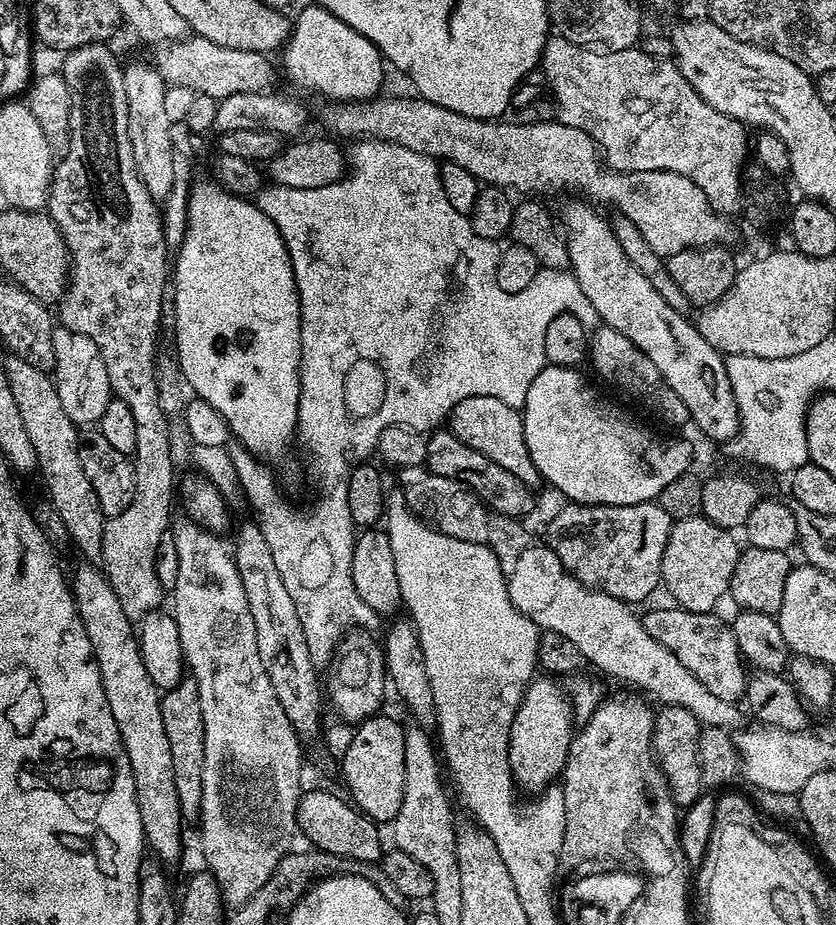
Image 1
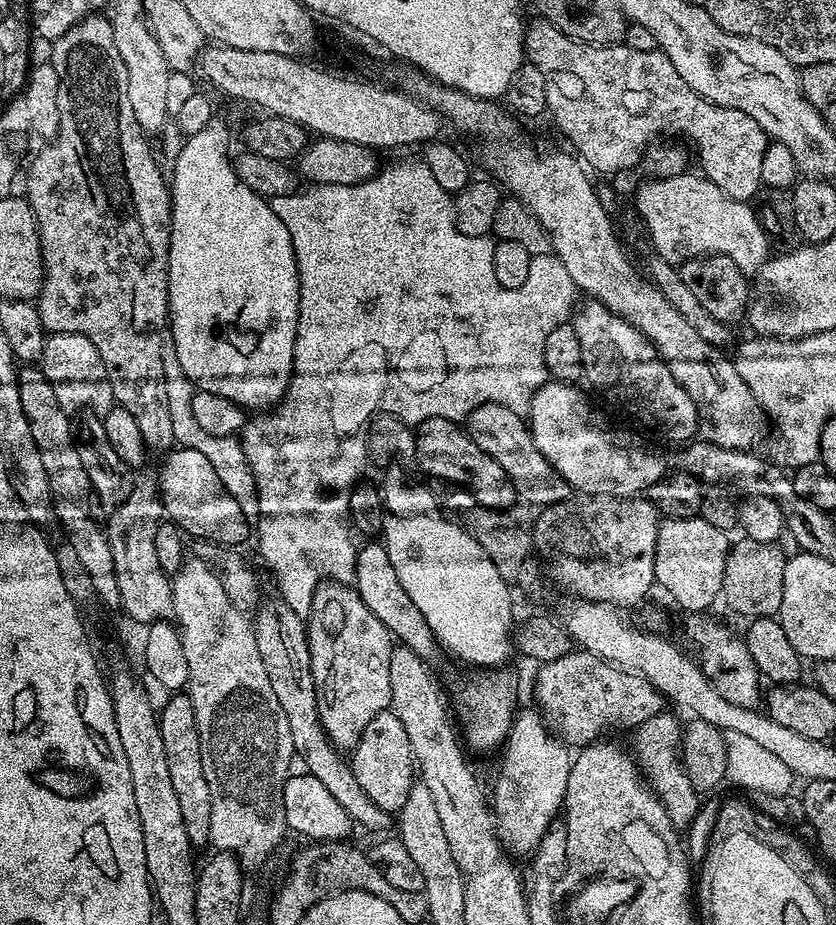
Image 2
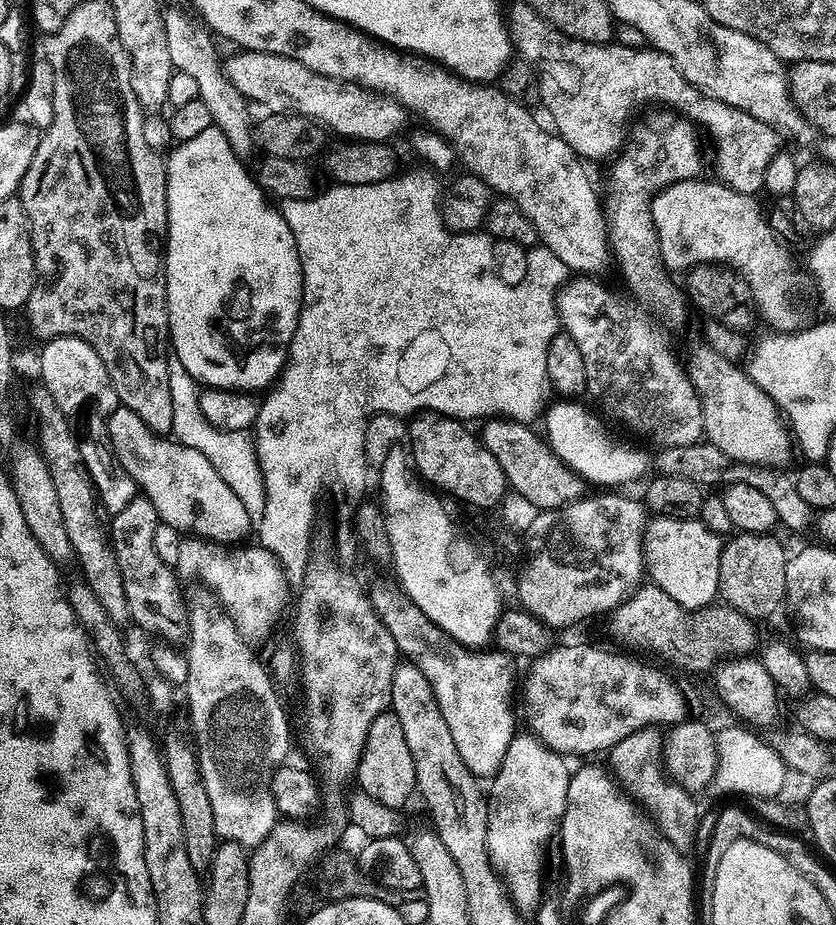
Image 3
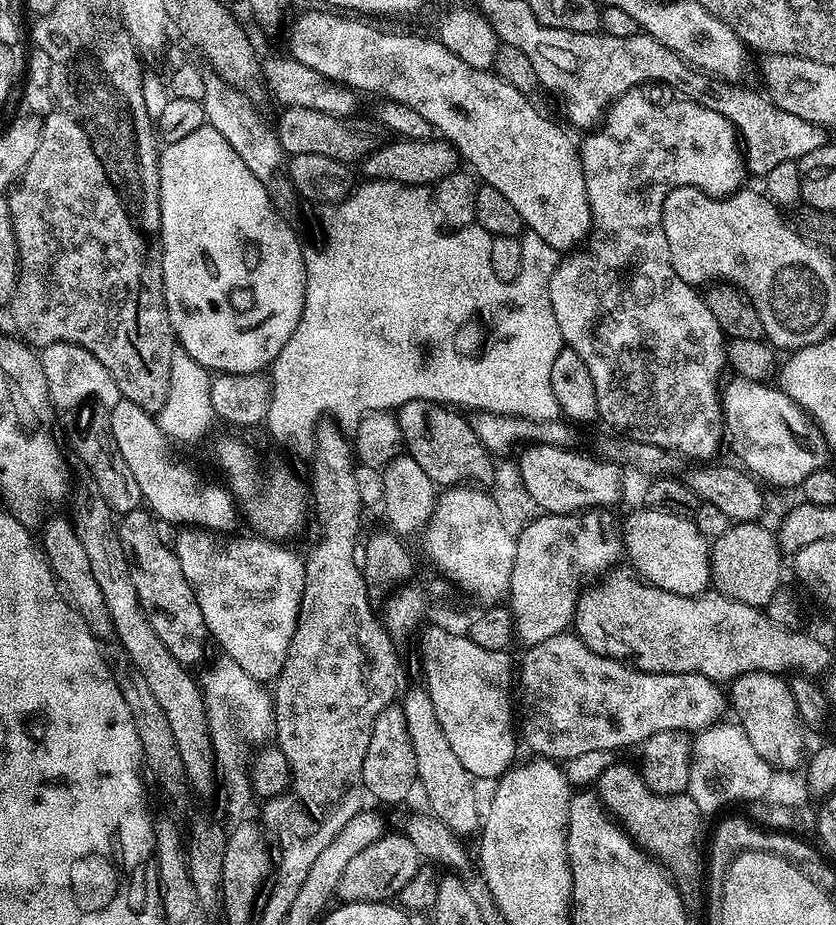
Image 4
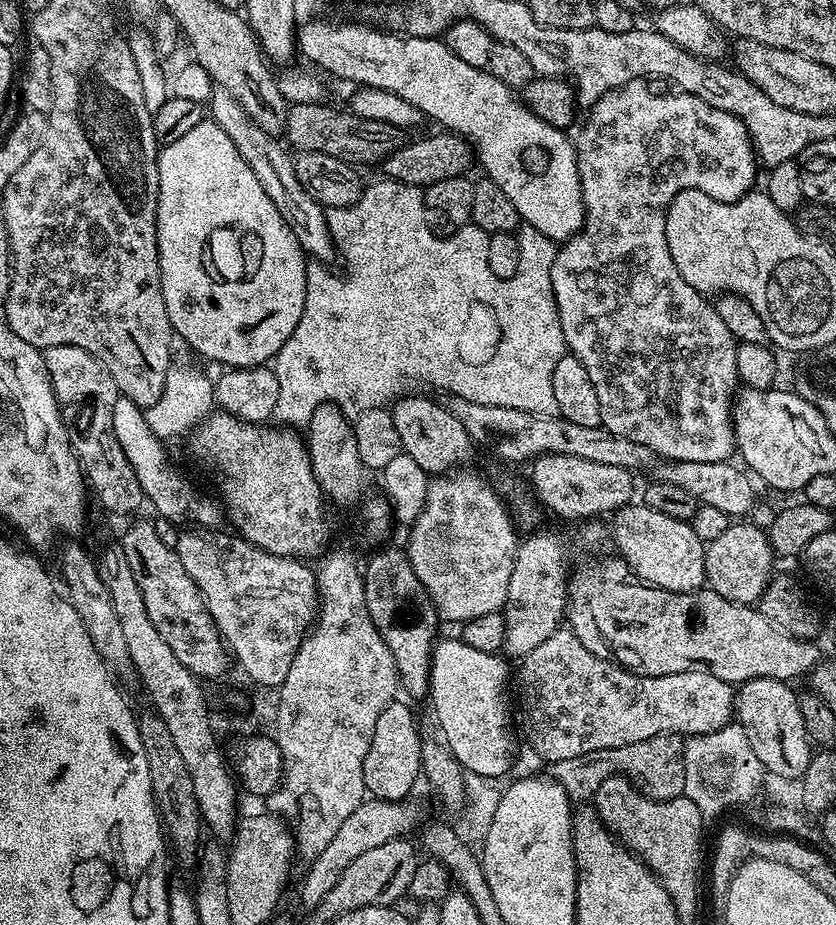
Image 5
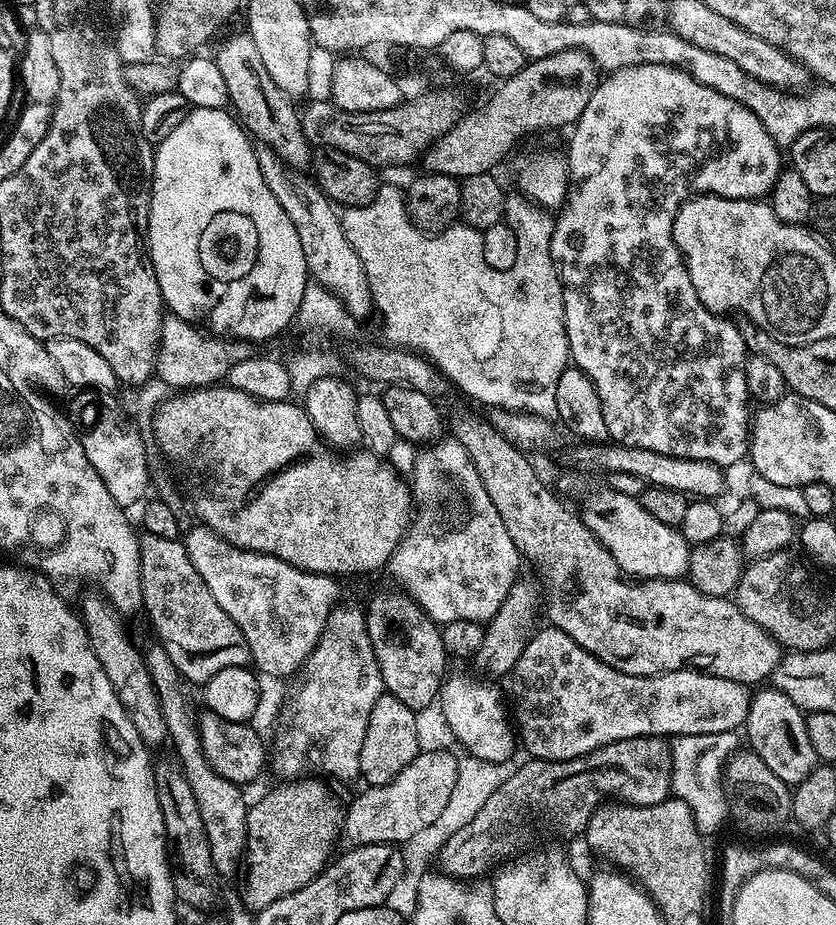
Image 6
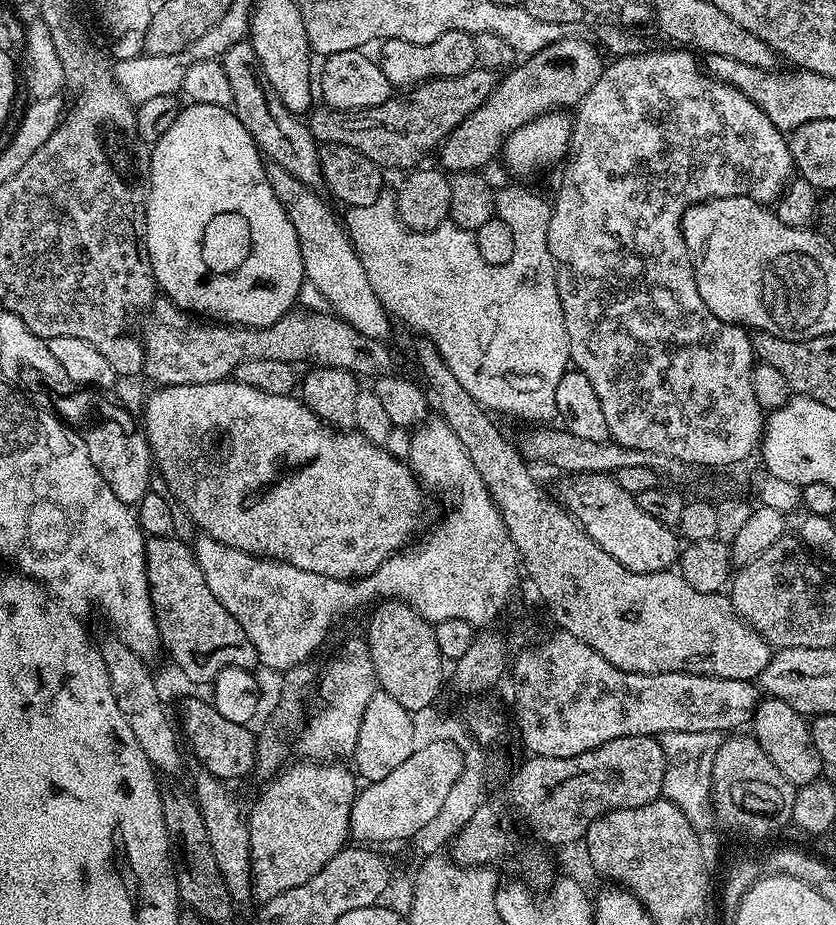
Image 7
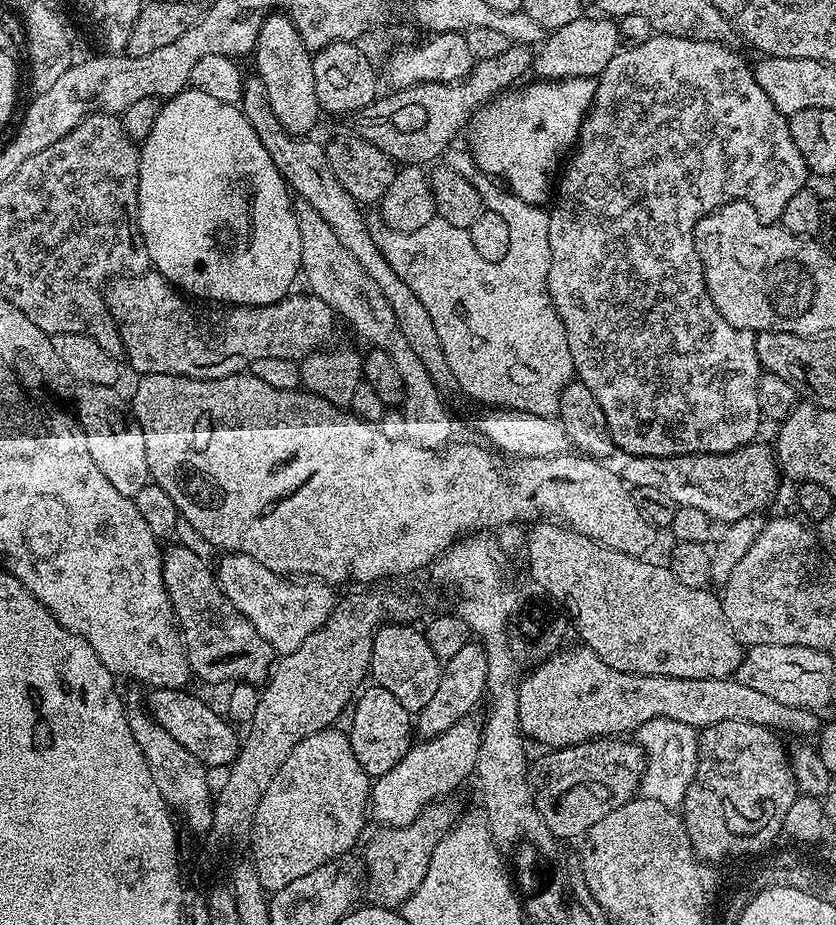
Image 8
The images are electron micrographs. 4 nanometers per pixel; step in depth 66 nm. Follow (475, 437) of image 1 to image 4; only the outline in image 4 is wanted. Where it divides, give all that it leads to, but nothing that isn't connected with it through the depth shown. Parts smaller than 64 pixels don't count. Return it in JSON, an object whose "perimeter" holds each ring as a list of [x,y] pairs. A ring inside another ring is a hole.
{"perimeter":[[[529,443],[518,455],[522,482],[526,492],[536,503],[541,513],[566,514],[585,510],[608,510],[624,496],[624,476],[615,463],[606,464],[571,452],[571,447],[559,444]]]}

